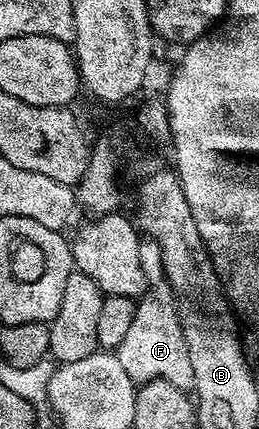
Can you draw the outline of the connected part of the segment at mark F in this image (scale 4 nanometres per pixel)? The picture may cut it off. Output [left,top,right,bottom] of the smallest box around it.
[117,240,193,388]

